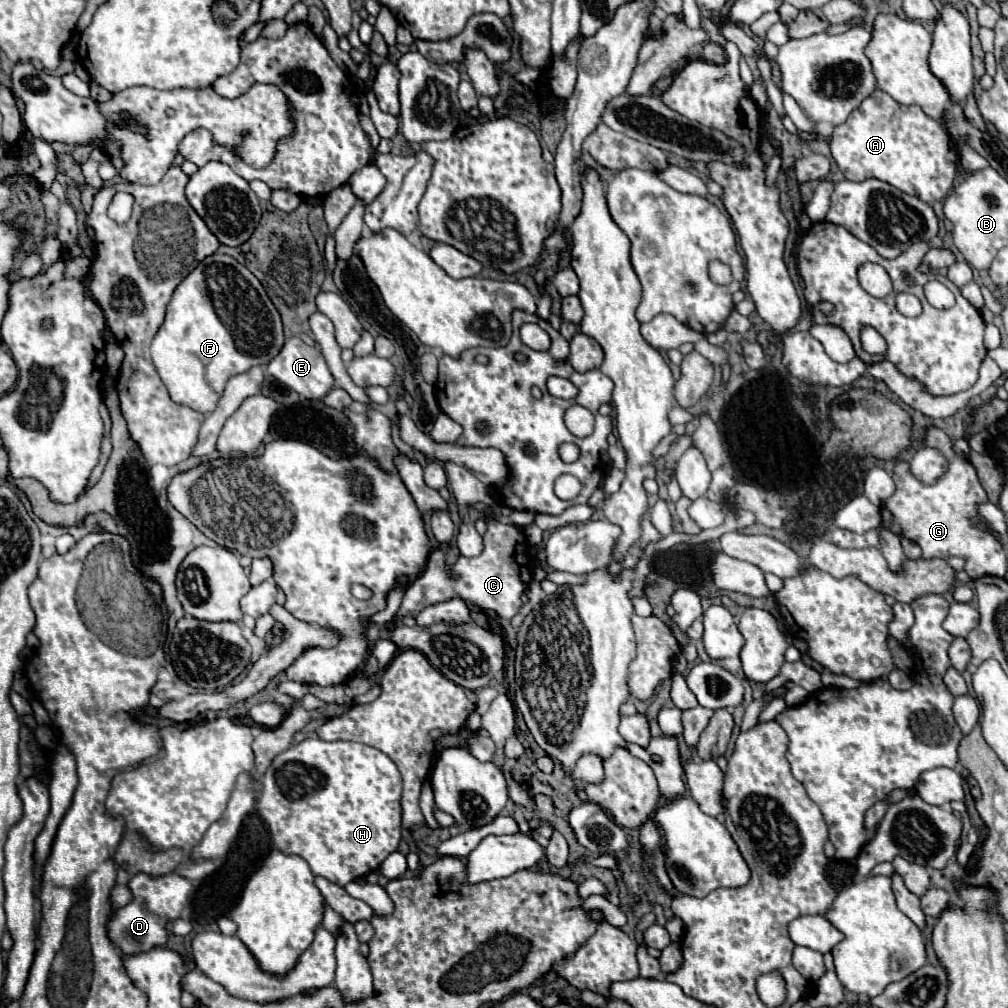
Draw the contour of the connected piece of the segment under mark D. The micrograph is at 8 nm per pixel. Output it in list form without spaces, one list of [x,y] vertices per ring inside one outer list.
[[[175,873],[163,875],[159,879],[151,879],[149,875],[133,875],[129,881],[129,887],[135,895],[135,899],[115,911],[115,917],[109,919],[109,939],[125,953],[133,955],[139,951],[149,951],[155,945],[163,945],[167,941],[167,919],[177,919],[187,903],[187,895],[191,891],[191,883]]]

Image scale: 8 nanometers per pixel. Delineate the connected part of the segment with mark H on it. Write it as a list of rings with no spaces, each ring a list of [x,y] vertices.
[[[305,739],[293,747],[289,747],[287,751],[279,753],[271,767],[265,771],[263,775],[263,791],[259,795],[259,803],[257,803],[257,809],[259,809],[259,815],[263,817],[263,821],[267,823],[271,835],[273,835],[273,843],[275,847],[285,853],[285,855],[299,855],[303,857],[313,875],[321,875],[333,883],[339,883],[341,887],[345,887],[347,883],[351,881],[357,881],[357,879],[363,879],[365,875],[369,875],[371,871],[379,869],[379,865],[383,863],[383,859],[397,851],[397,845],[401,841],[401,791],[403,791],[403,783],[401,783],[401,773],[397,769],[397,765],[385,755],[381,753],[379,749],[375,747],[369,747],[369,745],[363,745],[363,743],[351,743],[351,741],[335,741],[335,743],[327,743],[327,741],[321,741],[321,739]]]

